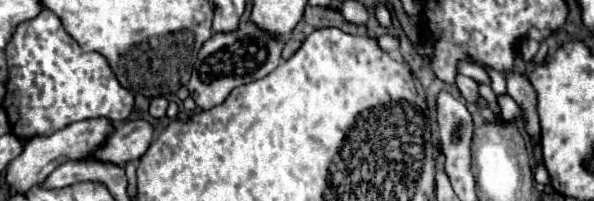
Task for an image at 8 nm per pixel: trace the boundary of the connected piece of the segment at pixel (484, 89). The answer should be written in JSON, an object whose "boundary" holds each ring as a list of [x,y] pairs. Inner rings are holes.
{"boundary":[[[479,84],[479,94],[481,94],[481,98],[483,98],[483,100],[489,104],[489,108],[491,108],[495,114],[499,114],[497,100],[495,100],[495,94],[493,94],[491,86],[489,86],[489,84]]]}

